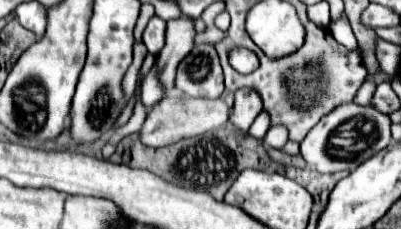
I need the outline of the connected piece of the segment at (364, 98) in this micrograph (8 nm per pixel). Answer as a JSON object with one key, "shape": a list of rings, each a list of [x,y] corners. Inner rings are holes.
{"shape":[[[366,80],[356,93],[354,103],[362,106],[370,106],[370,100],[372,100],[372,96],[374,96],[374,90],[376,90],[374,82],[372,82],[372,80]]]}

